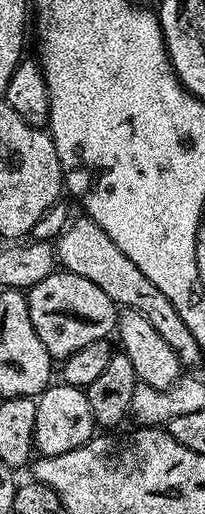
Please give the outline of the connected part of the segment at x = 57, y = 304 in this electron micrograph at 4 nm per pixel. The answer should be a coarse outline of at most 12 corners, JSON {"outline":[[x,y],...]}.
{"outline":[[63,270],[27,293],[53,358],[113,335],[118,306]]}

